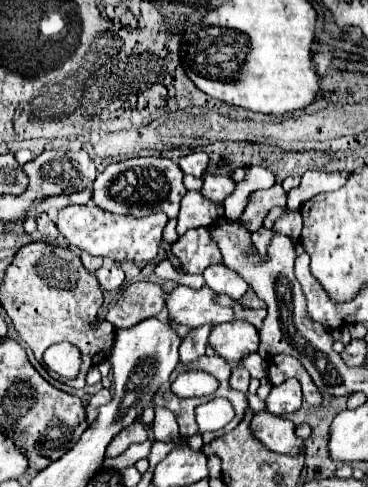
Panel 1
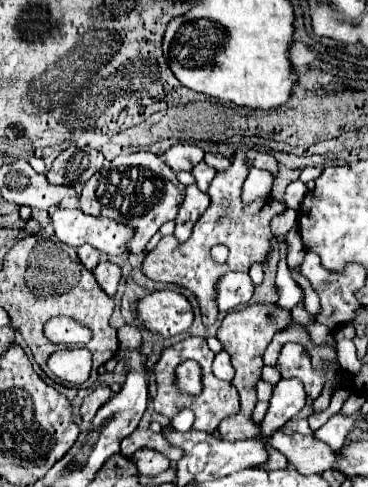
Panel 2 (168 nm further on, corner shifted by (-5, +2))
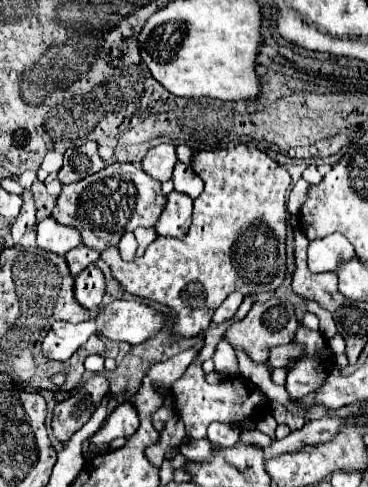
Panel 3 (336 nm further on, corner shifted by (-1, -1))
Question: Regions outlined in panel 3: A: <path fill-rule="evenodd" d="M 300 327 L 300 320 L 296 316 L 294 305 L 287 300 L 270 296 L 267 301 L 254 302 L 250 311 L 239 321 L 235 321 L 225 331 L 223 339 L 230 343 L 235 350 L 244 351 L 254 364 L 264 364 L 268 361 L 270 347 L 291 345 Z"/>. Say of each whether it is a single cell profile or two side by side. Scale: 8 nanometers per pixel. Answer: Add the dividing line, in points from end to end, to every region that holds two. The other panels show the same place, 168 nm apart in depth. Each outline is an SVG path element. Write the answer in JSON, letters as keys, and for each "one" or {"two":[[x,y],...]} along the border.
{"A":"one"}

